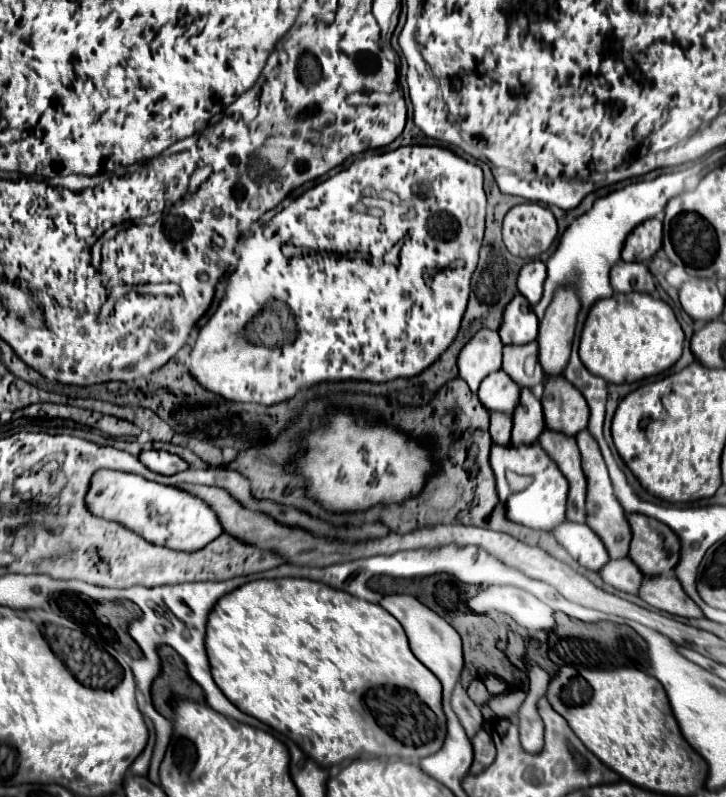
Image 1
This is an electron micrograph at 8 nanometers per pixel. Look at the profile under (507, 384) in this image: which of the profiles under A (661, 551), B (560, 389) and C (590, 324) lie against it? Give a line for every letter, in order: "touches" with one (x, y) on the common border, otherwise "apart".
A: apart
B: apart
C: apart

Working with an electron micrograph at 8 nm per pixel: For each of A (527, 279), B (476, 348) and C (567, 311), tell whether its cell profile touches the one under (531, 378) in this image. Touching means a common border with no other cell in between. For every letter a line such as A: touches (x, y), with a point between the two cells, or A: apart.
A: apart
B: touches (502, 356)
C: touches (538, 361)

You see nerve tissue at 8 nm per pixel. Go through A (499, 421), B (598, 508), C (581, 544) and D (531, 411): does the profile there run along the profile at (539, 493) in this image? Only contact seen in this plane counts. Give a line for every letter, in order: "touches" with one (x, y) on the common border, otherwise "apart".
A: touches (501, 445)
B: apart
C: touches (558, 525)
D: touches (524, 445)

